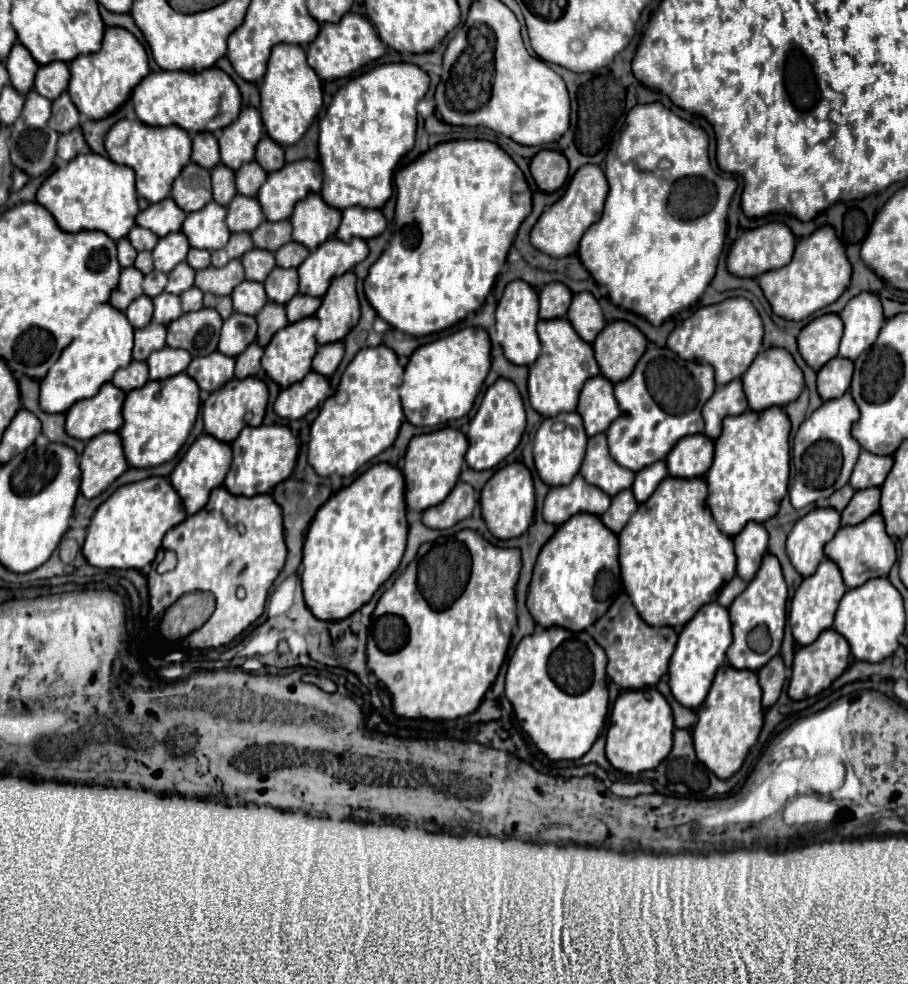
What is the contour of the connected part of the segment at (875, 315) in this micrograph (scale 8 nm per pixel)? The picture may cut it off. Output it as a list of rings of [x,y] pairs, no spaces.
[[[860,292],[840,312],[844,322],[844,336],[840,342],[840,356],[856,360],[870,348],[884,324],[880,298],[874,292]]]

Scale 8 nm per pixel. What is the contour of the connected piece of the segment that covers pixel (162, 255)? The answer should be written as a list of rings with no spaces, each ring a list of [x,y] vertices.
[[[172,232],[158,240],[156,248],[152,250],[154,256],[154,268],[160,272],[170,272],[176,264],[186,260],[186,254],[190,250],[188,238],[182,232]]]

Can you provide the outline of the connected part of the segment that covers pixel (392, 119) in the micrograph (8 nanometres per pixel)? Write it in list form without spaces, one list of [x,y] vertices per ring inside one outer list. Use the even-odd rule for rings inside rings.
[[[390,62],[380,64],[352,78],[346,86],[342,86],[334,96],[326,110],[326,116],[320,120],[320,162],[324,168],[324,184],[320,196],[332,208],[344,210],[352,204],[360,204],[364,208],[382,208],[386,200],[392,196],[392,178],[402,160],[402,156],[412,150],[416,136],[416,106],[428,92],[430,78],[428,74],[408,62]]]

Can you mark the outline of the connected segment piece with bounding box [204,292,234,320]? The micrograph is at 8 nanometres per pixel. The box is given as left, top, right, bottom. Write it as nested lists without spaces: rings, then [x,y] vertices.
[[[206,292],[206,294],[204,294],[204,306],[218,310],[218,314],[220,314],[224,320],[234,312],[230,296],[216,296],[216,294],[212,294],[212,292]]]

